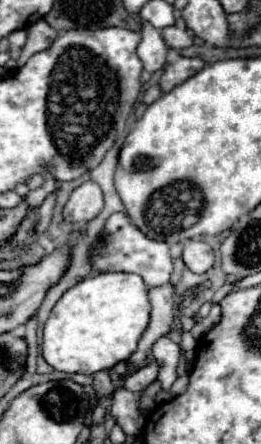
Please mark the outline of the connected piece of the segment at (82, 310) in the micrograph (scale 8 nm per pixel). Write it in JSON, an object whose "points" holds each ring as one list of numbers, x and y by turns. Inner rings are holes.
{"points":[[98,273,82,279,74,287,70,287,54,305,46,325,44,325,44,341,42,355,46,363,64,373,86,373,94,375,98,371,114,367,118,361,126,361,138,345,140,335,148,327,150,321,150,303,148,303,148,287,146,283,132,273]]}

